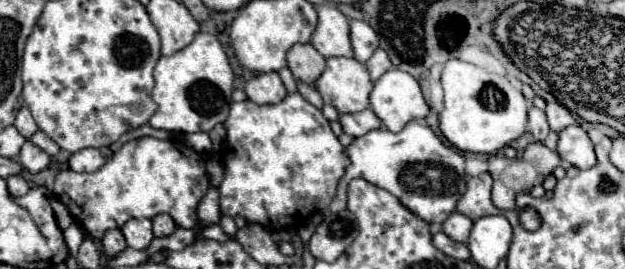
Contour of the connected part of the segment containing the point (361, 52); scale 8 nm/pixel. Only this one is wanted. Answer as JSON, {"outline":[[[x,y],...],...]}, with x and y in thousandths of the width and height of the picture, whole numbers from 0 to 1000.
{"outline":[[[565,71],[558,138],[562,138],[562,175],[565,175],[565,212],[578,234],[584,234],[597,204],[597,190],[606,175],[603,123],[584,78]]]}

